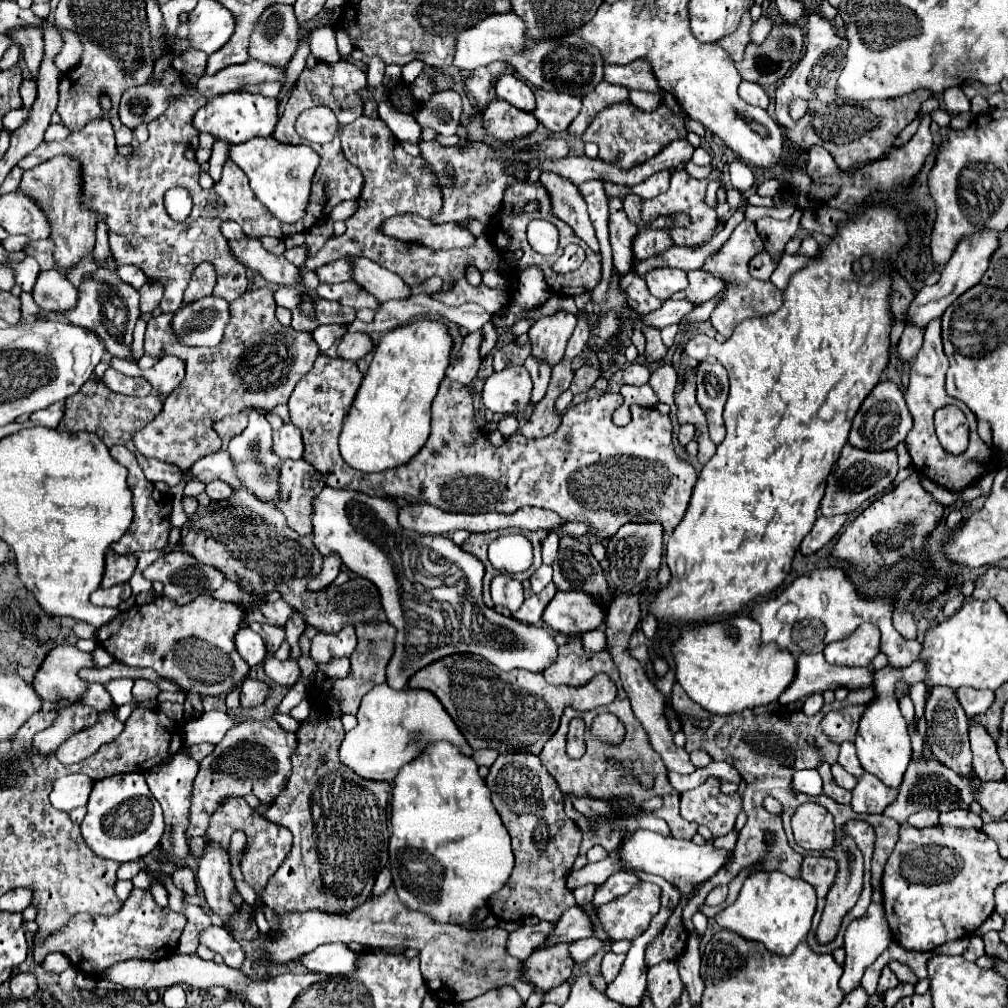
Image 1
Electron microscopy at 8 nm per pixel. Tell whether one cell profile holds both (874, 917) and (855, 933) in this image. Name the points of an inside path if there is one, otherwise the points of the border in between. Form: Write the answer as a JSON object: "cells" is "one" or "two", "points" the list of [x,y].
{"cells":"one","points":[[865,929]]}

